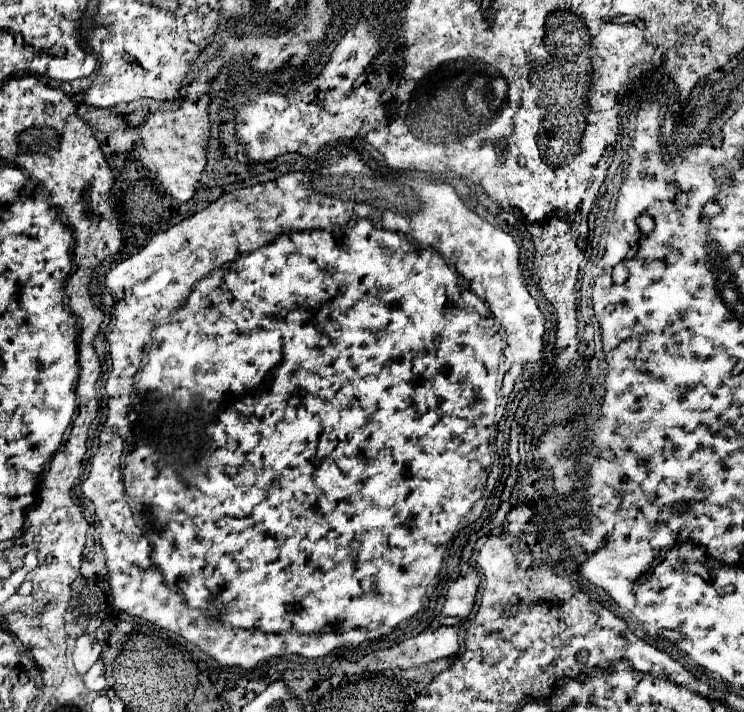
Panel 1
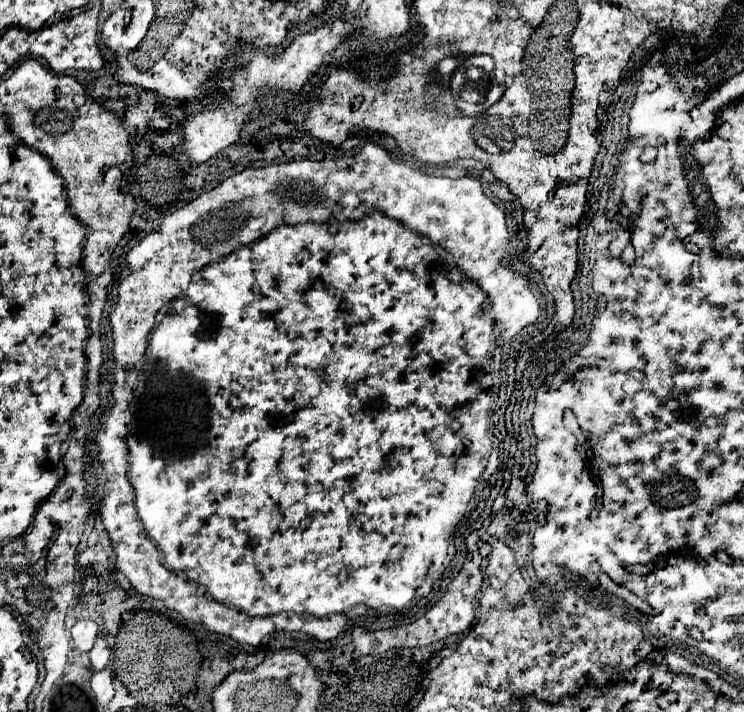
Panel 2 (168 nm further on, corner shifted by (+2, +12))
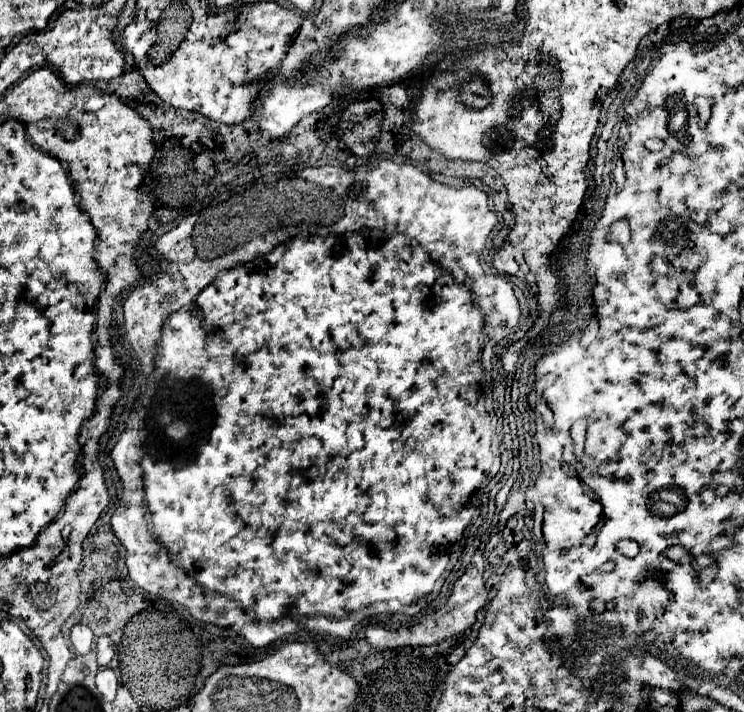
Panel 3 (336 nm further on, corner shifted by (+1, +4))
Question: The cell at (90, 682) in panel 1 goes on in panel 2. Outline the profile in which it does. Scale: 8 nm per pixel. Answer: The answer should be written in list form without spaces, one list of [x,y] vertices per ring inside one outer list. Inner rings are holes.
[[[99,638],[95,642],[95,646],[89,650],[89,658],[91,658],[91,666],[93,670],[103,670],[109,662],[109,656],[111,656],[111,648],[107,646],[105,638]]]

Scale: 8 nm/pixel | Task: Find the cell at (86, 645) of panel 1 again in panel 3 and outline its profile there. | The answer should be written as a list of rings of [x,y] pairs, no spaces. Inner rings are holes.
[[[76,624],[72,628],[72,644],[78,654],[88,654],[92,650],[92,638],[94,638],[94,634],[88,626]]]

